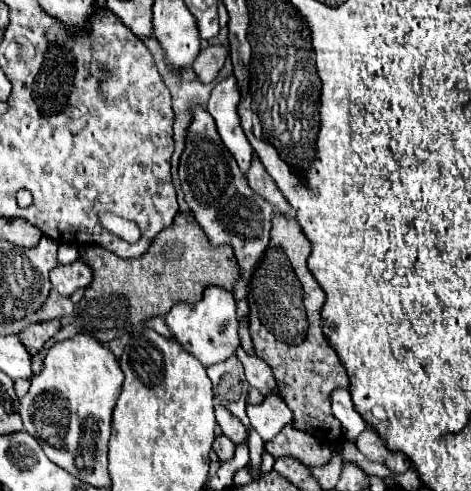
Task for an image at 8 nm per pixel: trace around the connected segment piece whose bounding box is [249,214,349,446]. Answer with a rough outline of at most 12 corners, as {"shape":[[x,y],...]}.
{"shape":[[273,218],[249,332],[293,426],[343,440],[349,378],[321,330],[323,288],[295,218]]}

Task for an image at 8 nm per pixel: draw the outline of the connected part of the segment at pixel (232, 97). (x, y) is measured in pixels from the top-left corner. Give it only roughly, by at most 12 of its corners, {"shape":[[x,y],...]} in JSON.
{"shape":[[235,76],[213,88],[207,110],[245,174],[253,150],[237,114]]}

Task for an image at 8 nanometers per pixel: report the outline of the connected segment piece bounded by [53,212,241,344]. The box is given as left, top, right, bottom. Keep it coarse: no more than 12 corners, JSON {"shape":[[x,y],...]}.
{"shape":[[189,212],[139,258],[89,246],[75,322],[107,344],[207,286],[233,292],[233,248]]}

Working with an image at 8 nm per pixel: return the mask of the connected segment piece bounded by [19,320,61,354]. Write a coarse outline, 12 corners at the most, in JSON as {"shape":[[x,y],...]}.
{"shape":[[59,320],[35,322],[19,332],[29,354],[37,354],[59,330]]}

